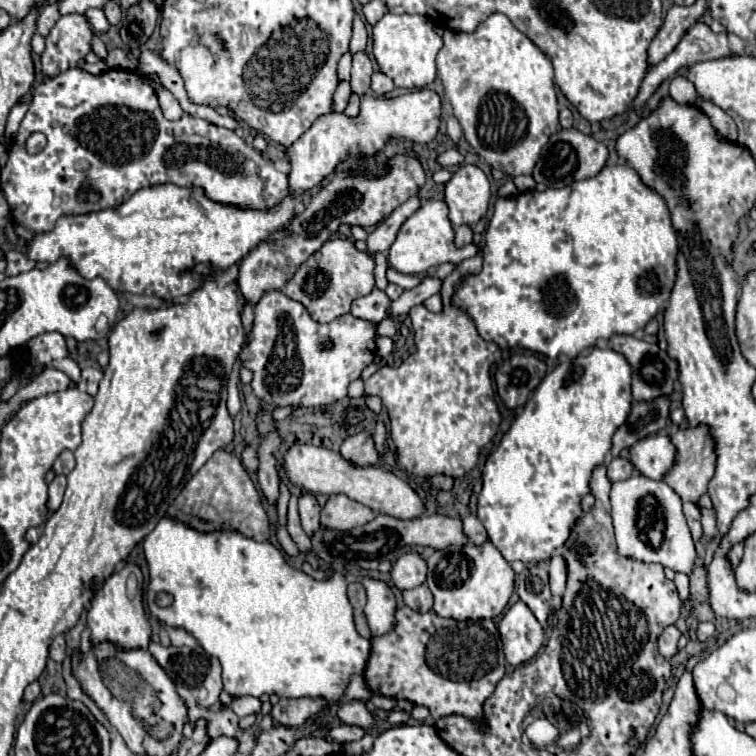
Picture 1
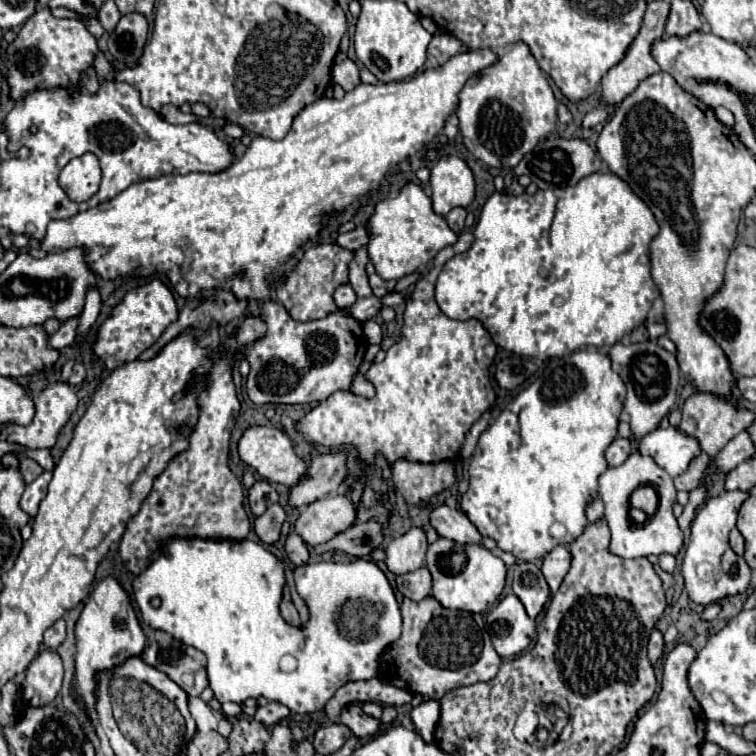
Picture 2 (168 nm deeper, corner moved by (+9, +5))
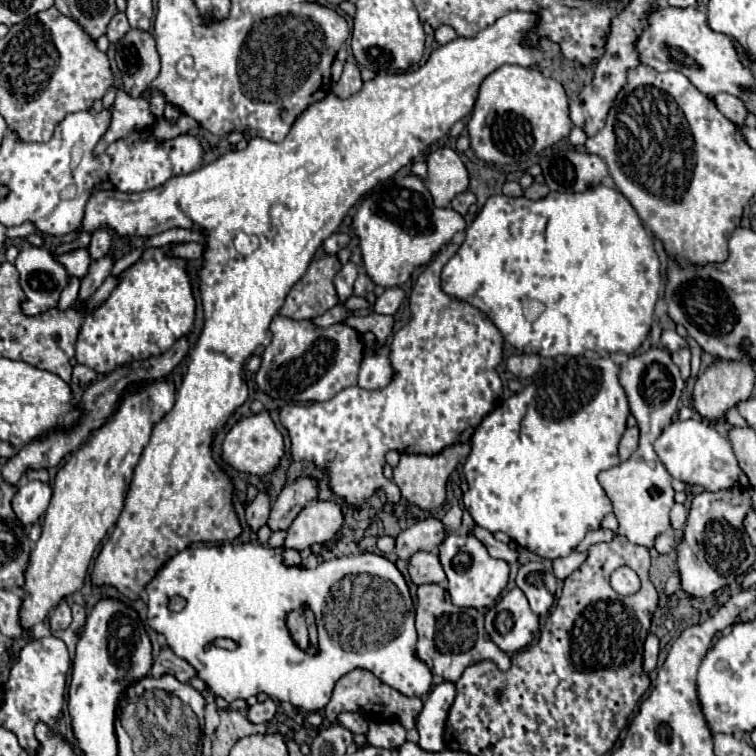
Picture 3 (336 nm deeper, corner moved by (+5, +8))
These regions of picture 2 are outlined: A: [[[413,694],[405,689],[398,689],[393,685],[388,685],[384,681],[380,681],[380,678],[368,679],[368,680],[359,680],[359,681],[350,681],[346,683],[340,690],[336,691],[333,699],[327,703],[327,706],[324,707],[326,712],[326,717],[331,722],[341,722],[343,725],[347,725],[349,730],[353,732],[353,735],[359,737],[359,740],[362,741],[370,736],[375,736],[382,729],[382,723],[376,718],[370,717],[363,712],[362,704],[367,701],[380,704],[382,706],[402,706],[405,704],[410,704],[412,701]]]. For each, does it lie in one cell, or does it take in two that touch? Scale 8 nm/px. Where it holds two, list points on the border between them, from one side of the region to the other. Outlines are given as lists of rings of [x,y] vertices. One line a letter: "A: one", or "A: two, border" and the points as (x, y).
A: two, border (361, 704), (359, 702), (351, 702), (344, 706), (340, 710), (339, 721)

